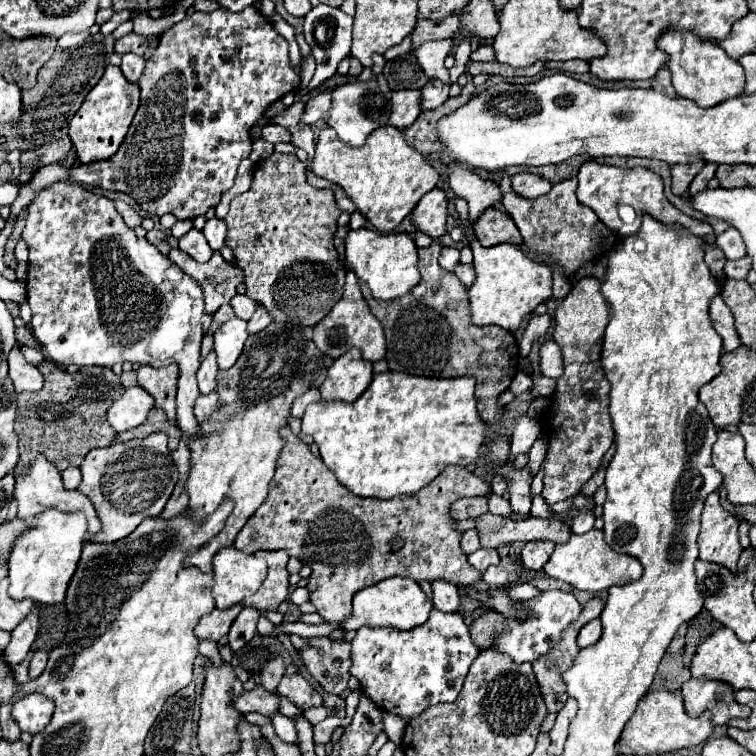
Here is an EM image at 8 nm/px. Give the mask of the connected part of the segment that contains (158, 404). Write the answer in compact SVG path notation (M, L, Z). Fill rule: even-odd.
M171 364L167 368L151 368L141 366L137 370L139 386L147 390L155 398L155 408L161 408L171 424L177 424L175 420L175 392L177 392L177 366Z

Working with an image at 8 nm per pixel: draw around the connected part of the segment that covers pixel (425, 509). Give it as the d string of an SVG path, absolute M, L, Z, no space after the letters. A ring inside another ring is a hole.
M283 426L279 430L279 436L283 436L285 446L277 460L269 496L247 520L247 524L239 530L233 546L247 554L253 554L259 550L285 550L289 556L295 556L303 564L311 566L313 576L309 576L309 582L307 582L311 602L305 602L299 606L303 614L315 612L317 608L317 612L327 624L341 624L347 616L351 616L351 598L355 592L359 592L359 588L377 584L391 576L411 578L415 582L445 580L455 584L457 588L473 586L477 580L481 580L481 572L471 568L471 564L467 562L467 554L461 550L463 530L455 528L455 520L451 518L449 510L451 510L451 504L459 498L489 496L491 486L483 478L475 476L467 468L445 468L443 476L437 476L435 482L427 484L427 488L419 490L415 496L399 496L395 500L359 498L359 496L353 496L345 486L337 482L337 478L323 464L323 460L313 456L309 446L301 442L289 430L289 426ZM395 538L403 540L403 546L399 550L391 548Z

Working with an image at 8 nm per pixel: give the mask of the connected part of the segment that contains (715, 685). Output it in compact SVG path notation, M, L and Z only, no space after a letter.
M691 678L681 686L679 692L685 702L685 712L691 718L709 710L715 726L725 724L729 718L747 718L751 714L747 706L735 702L733 688L727 682Z

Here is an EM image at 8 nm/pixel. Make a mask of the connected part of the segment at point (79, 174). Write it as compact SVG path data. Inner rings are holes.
M255 6L243 12L229 12L227 8L217 8L209 14L191 12L159 34L159 44L145 62L139 80L139 110L119 152L111 160L81 164L69 170L67 176L87 186L125 192L149 216L169 212L177 220L193 220L215 208L221 194L233 186L239 162L251 154L251 128L265 114L265 108L281 100L287 92L295 92L299 84L301 76L289 64L285 38L277 34L273 24Z

